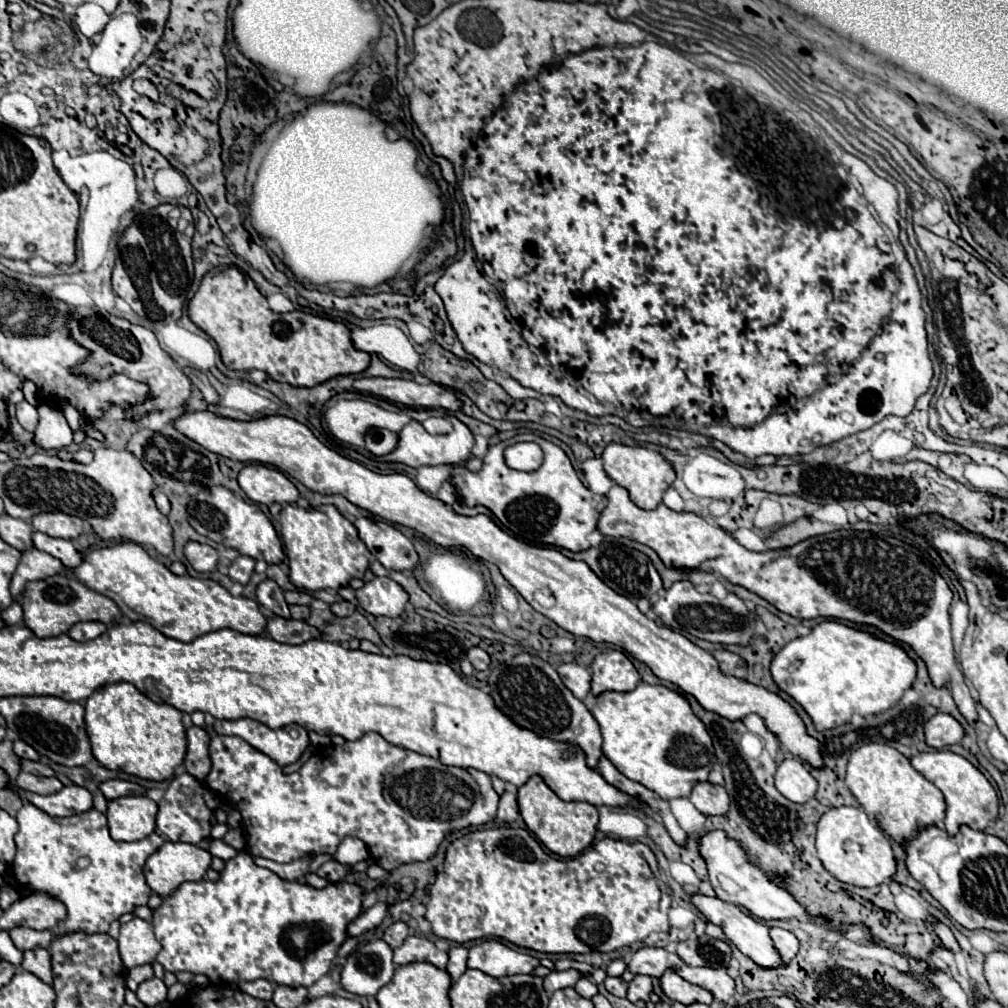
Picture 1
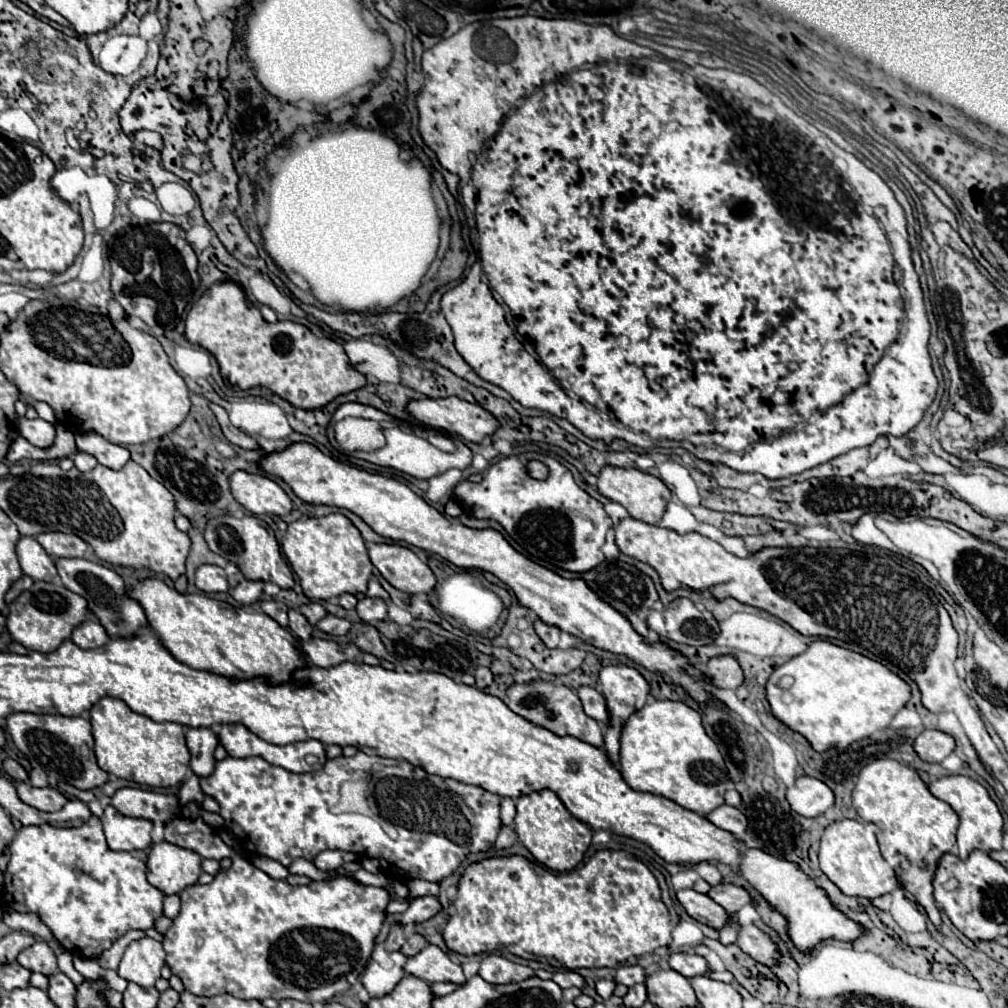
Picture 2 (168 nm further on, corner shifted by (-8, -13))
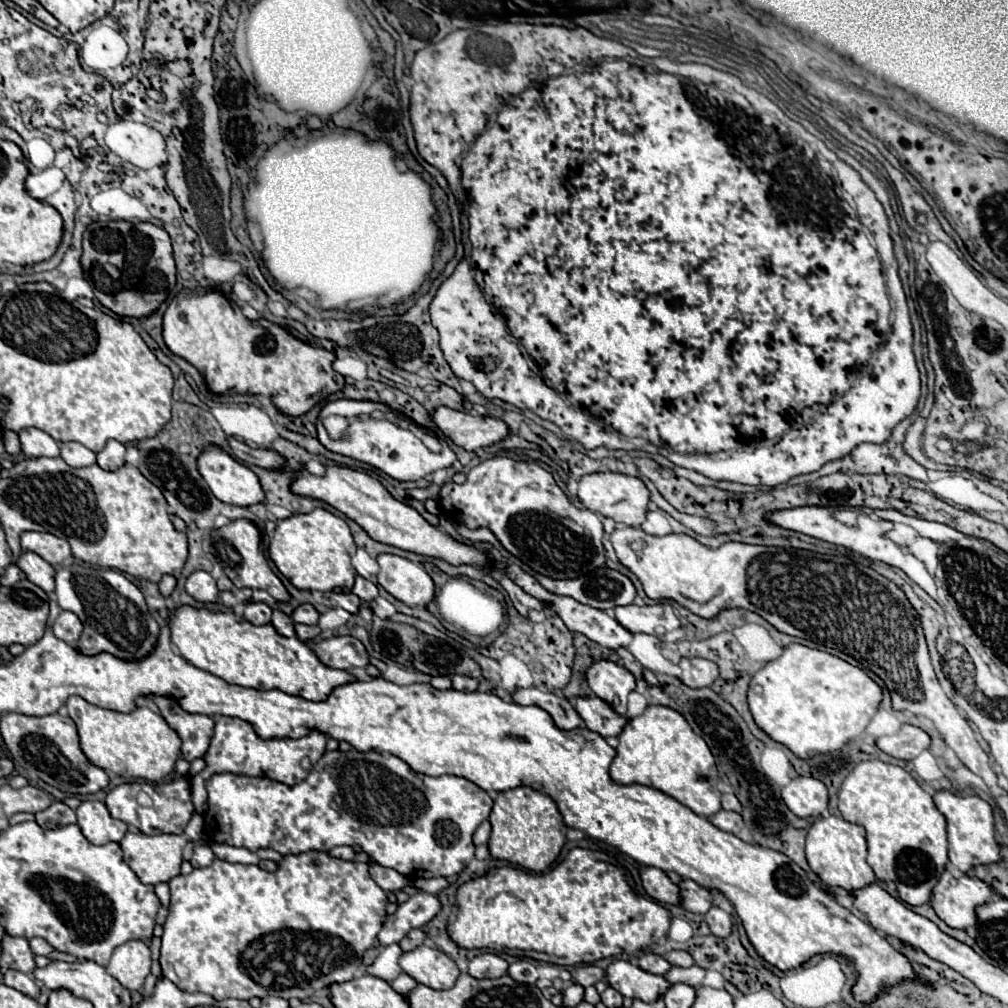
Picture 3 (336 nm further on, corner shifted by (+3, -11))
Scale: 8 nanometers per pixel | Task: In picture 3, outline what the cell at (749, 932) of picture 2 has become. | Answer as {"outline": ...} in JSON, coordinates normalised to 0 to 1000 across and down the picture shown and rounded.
{"outline":[[[705,901],[701,907],[699,907],[699,913],[705,921],[705,925],[713,931],[721,931],[725,927],[725,921],[727,921],[727,913],[721,905],[717,905],[715,901]]]}

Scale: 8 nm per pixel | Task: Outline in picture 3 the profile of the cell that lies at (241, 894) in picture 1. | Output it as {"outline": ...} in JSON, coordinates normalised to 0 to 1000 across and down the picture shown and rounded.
{"outline":[[[301,845],[295,849],[283,849],[277,857],[275,865],[263,865],[257,859],[251,857],[229,857],[221,853],[213,853],[205,861],[191,863],[188,869],[174,869],[168,873],[170,881],[170,899],[168,899],[168,909],[166,915],[162,917],[162,929],[160,929],[160,960],[162,968],[170,972],[176,980],[182,984],[201,984],[211,988],[213,992],[223,992],[223,990],[241,990],[247,992],[251,988],[263,990],[263,988],[277,988],[277,990],[297,990],[303,992],[311,988],[311,984],[318,980],[326,980],[330,976],[344,974],[352,968],[356,960],[360,960],[360,946],[364,940],[372,937],[374,925],[378,923],[378,917],[382,913],[382,901],[384,901],[384,887],[372,877],[372,873],[366,867],[366,857],[364,855],[344,855],[336,851],[328,851],[324,845]]]}

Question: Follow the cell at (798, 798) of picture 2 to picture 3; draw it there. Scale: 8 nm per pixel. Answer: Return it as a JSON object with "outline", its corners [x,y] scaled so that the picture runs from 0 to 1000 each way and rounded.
{"outline":[[[791,770],[781,780],[777,780],[775,790],[781,802],[793,812],[813,810],[816,804],[820,804],[822,796],[818,778],[814,774],[799,770]]]}

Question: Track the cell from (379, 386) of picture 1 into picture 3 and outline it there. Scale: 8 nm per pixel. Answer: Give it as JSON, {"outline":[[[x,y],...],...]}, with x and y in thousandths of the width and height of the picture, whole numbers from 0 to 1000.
{"outline":[[[434,403],[428,411],[428,419],[453,442],[463,448],[475,446],[479,442],[491,440],[505,431],[505,425],[495,415],[485,413],[467,413],[465,409],[447,407],[441,403]]]}

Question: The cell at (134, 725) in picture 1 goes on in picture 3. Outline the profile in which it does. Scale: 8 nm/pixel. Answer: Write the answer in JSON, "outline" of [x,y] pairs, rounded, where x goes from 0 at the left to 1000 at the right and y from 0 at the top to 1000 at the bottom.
{"outline":[[[70,690],[66,694],[66,704],[76,718],[80,744],[90,758],[122,772],[146,776],[158,776],[172,766],[174,754],[180,746],[180,734],[176,726],[168,722],[164,712],[158,706],[152,706],[152,702],[138,700],[128,708],[120,708],[92,700],[80,690]]]}

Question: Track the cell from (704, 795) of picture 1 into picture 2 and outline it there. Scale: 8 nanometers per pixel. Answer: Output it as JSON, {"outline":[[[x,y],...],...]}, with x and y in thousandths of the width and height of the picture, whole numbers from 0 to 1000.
{"outline":[[[722,798],[712,800],[712,802],[706,804],[706,808],[702,808],[700,812],[702,812],[706,817],[710,817],[712,821],[726,825],[732,833],[736,833],[736,829],[738,829],[738,825],[740,825],[740,819],[742,819],[740,810],[738,810],[732,802],[722,800]]]}

